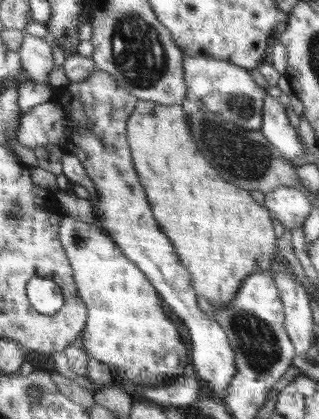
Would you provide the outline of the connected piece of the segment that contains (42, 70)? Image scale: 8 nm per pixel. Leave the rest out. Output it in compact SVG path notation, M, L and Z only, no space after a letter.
M25 34L17 52L20 55L25 76L33 79L33 82L49 84L49 73L55 67L51 42L48 39Z

